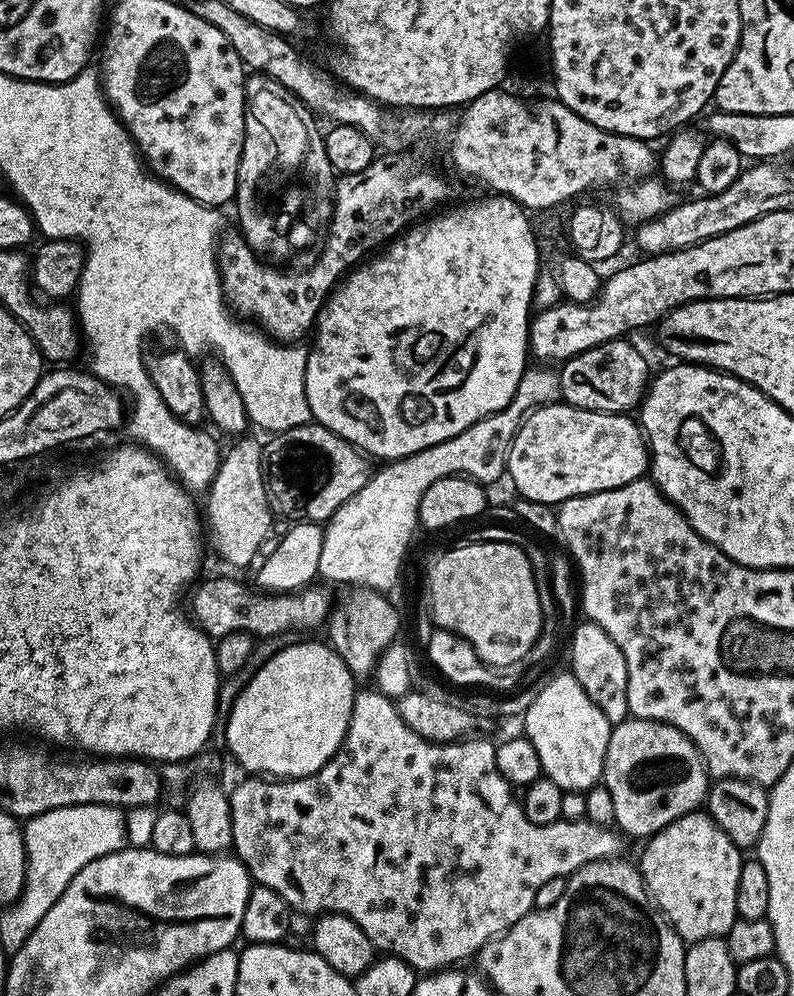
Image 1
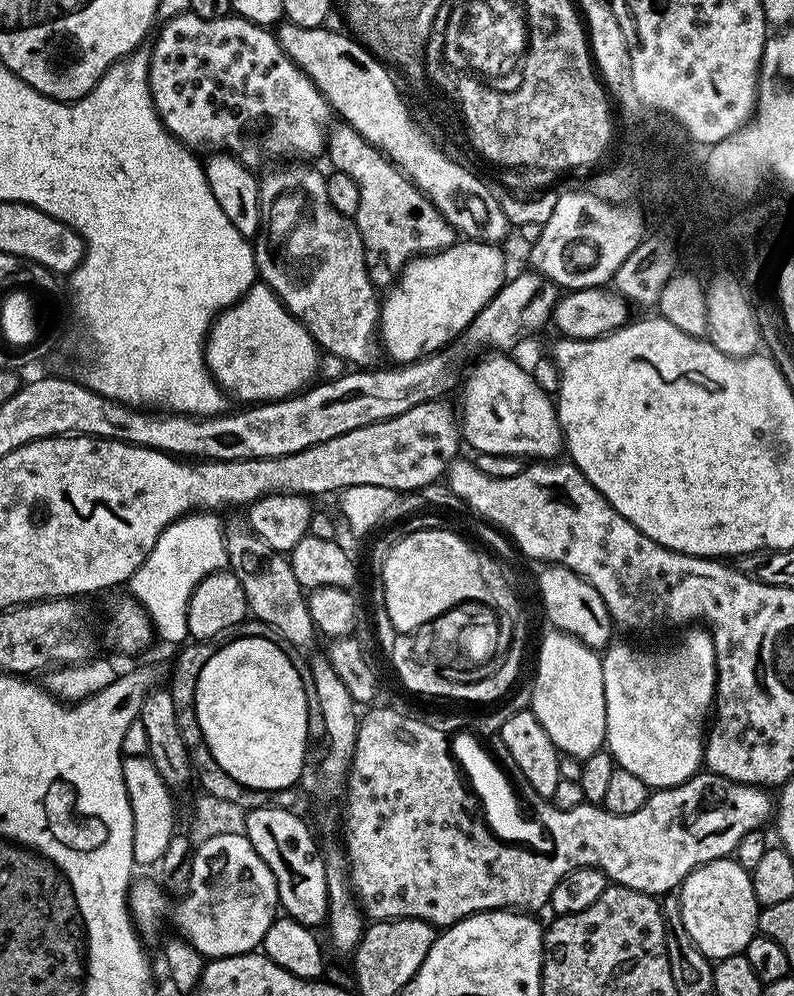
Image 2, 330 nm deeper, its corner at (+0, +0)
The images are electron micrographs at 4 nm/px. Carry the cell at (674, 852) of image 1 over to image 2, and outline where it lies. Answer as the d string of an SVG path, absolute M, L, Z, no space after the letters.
M734 858L698 866L680 883L678 895L686 934L694 938L694 946L713 962L741 955L758 934L756 923L760 917L760 903L754 898L749 869Z

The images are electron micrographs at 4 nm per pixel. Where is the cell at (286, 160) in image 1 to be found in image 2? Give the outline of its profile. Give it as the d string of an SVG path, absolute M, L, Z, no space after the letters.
M308 162L288 163L292 164L276 168L260 180L260 230L254 237L256 275L316 339L317 348L340 360L349 360L352 363L349 365L371 369L375 365L372 363L382 356L378 339L381 301L366 270L364 243L356 229L356 221L353 217L338 214L338 210L330 206L323 171L320 173Z

